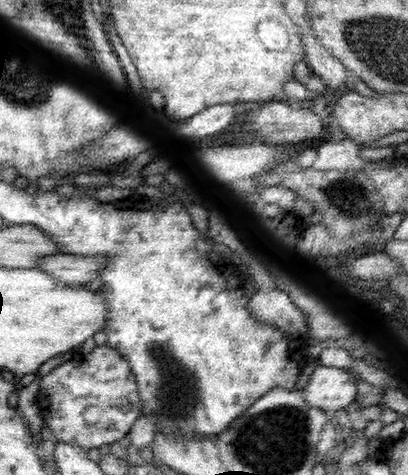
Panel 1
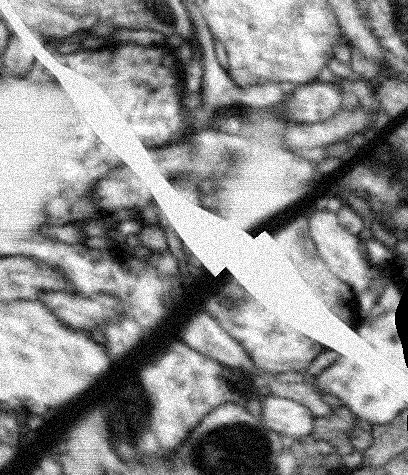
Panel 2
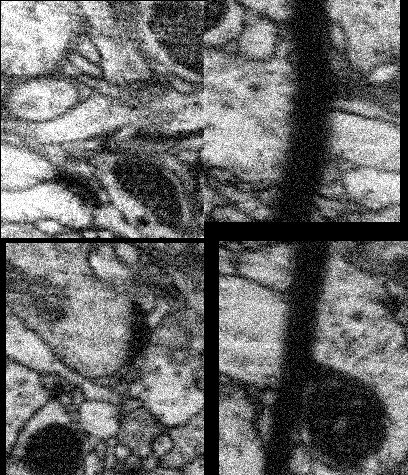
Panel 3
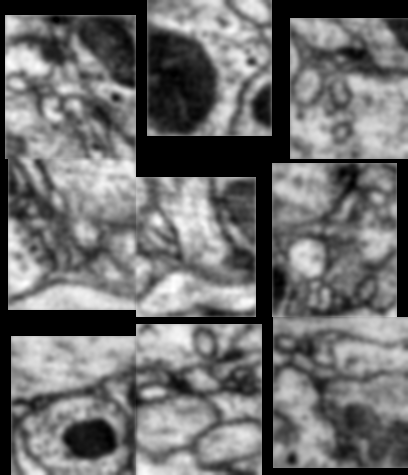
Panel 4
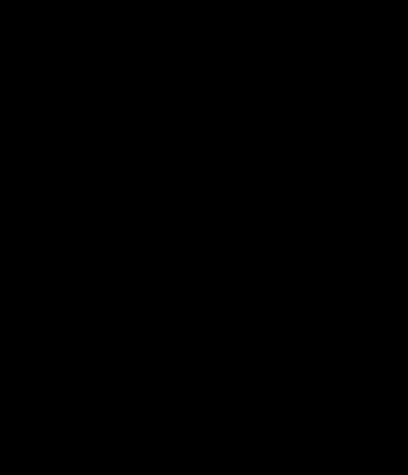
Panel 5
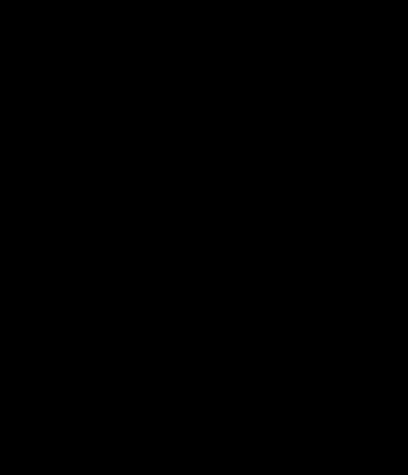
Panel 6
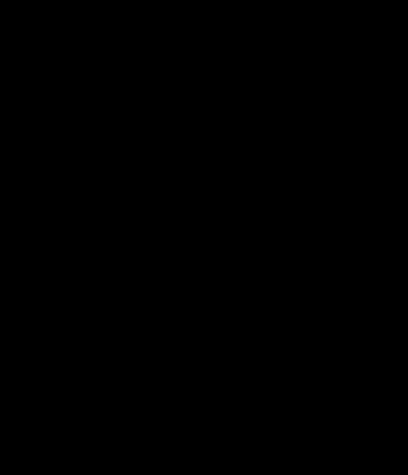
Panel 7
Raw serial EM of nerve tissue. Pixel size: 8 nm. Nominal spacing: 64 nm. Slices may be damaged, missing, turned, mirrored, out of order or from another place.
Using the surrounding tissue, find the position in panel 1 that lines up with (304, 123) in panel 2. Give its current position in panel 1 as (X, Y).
(249, 146)

